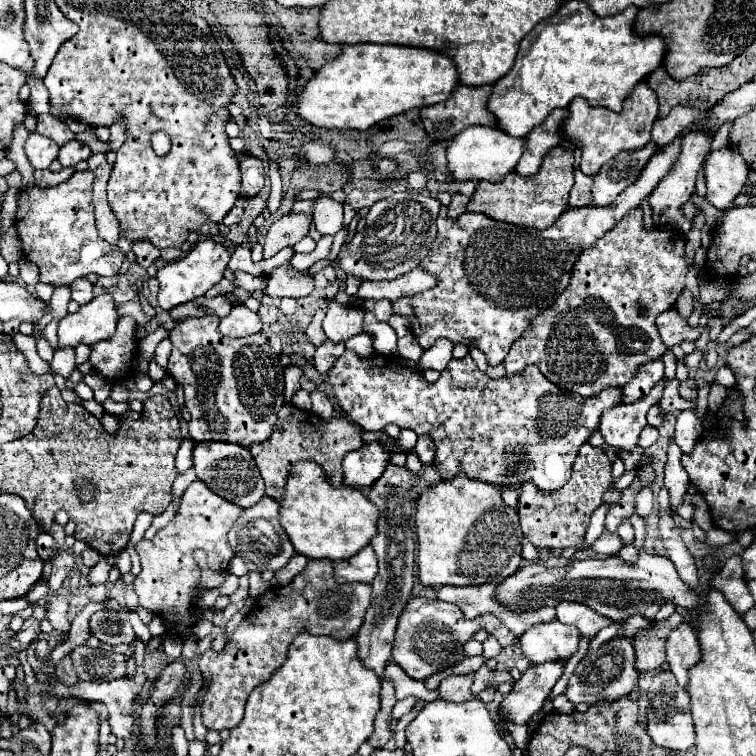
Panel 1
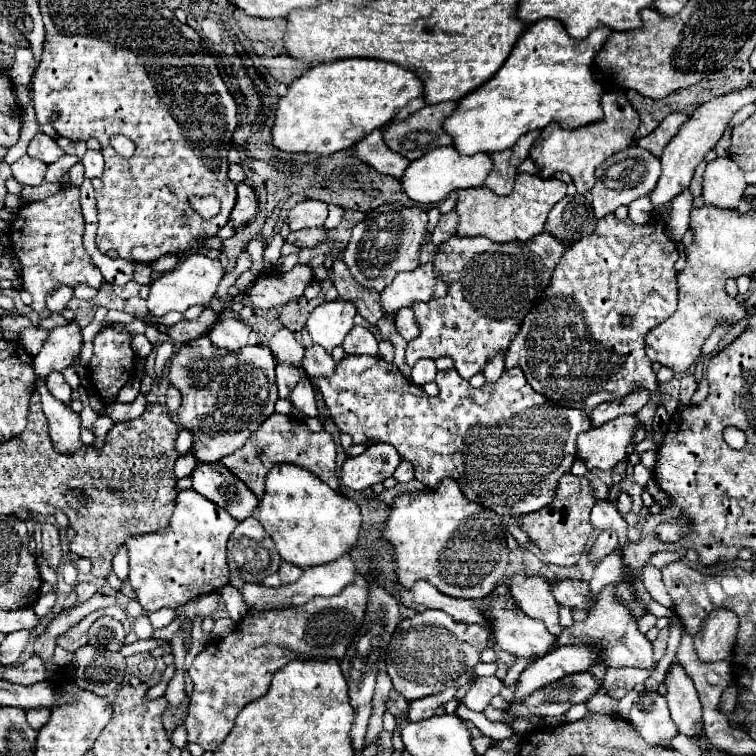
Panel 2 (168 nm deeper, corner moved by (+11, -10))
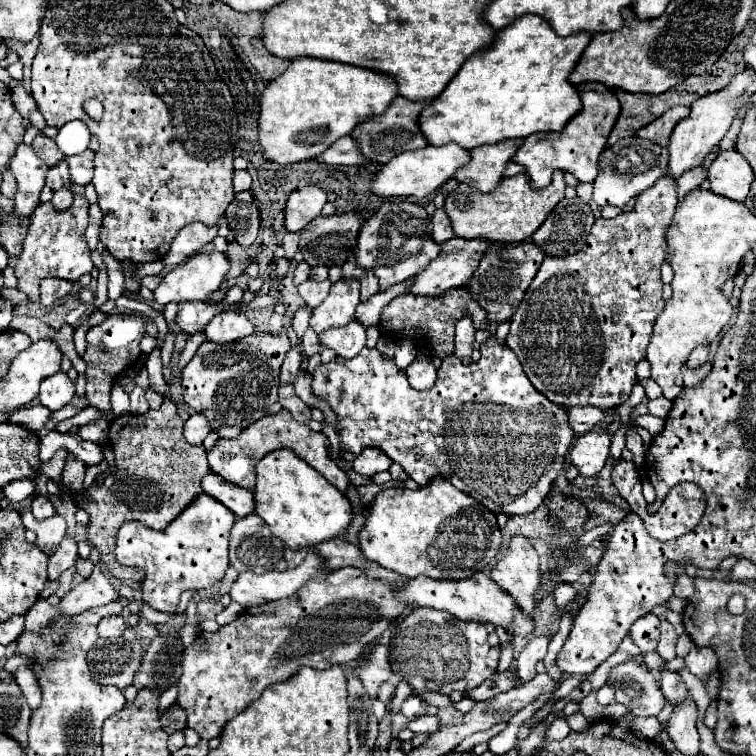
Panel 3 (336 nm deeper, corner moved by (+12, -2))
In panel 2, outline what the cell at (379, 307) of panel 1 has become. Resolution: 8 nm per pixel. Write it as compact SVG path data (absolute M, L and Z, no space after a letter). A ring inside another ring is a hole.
M341 257L333 261L333 273L335 273L335 287L339 289L341 299L351 301L369 325L377 325L377 321L383 317L383 309L379 305L379 293L357 285Z

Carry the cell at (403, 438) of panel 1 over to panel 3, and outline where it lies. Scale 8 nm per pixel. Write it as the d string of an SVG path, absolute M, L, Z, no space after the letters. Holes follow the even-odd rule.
M366 447L354 459L354 471L360 473L360 475L364 475L364 477L372 477L374 473L388 471L390 465L392 465L392 461L388 459L388 455L384 455L384 451L380 451L376 447Z

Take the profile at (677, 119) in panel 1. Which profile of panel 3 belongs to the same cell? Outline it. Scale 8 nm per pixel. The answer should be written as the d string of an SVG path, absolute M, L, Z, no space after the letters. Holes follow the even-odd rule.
M684 105L672 107L672 109L668 109L662 117L658 117L658 119L652 121L650 125L642 127L642 129L638 131L638 137L650 139L650 141L666 147L666 145L670 143L670 135L672 135L672 131L674 131L676 123L682 121L688 113L690 113L690 107L684 107Z

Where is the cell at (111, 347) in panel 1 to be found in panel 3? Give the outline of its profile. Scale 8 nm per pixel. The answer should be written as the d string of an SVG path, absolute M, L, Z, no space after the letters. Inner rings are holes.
M108 315L100 325L90 327L86 333L86 397L92 407L102 413L112 413L110 391L116 377L128 369L140 355L140 341L146 335L146 321L142 315Z

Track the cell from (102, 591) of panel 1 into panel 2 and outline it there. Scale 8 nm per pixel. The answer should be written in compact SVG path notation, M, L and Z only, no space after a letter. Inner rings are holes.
M79 583L79 585L75 587L75 593L77 593L77 603L87 601L87 599L89 599L95 591L97 591L97 589L95 589L95 585L93 585L93 583Z

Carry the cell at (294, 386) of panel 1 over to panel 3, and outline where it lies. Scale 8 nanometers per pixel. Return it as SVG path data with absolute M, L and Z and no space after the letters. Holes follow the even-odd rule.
M292 347L290 353L286 355L284 363L282 363L282 369L280 369L280 383L292 383L294 381L294 377L300 371L300 361L302 361L300 351L296 347Z

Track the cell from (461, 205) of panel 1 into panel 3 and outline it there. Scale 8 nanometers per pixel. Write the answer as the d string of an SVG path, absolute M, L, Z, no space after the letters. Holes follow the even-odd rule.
M436 209L434 211L434 217L432 217L432 225L434 225L434 241L438 243L444 243L448 239L454 237L454 231L452 231L452 221L450 217L446 215L444 209Z

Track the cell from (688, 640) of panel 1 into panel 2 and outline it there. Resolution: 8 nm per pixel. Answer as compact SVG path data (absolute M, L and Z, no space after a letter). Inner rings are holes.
M675 661L669 665L667 677L665 677L665 687L667 687L667 703L671 711L671 719L677 723L679 733L689 735L689 737L699 737L701 735L701 703L699 695L695 691L693 681L685 673L685 669Z

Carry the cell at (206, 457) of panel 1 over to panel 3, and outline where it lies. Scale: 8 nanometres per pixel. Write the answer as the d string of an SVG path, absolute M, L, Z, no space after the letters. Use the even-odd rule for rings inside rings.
M208 473L202 479L202 487L206 495L212 495L216 501L224 503L236 517L244 517L254 511L254 493L228 483L220 475Z

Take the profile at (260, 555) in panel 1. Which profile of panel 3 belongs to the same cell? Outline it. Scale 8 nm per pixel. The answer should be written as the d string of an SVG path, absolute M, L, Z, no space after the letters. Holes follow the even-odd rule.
M256 513L234 523L230 535L230 565L238 571L264 573L276 569L282 557L284 543L272 535L270 527Z

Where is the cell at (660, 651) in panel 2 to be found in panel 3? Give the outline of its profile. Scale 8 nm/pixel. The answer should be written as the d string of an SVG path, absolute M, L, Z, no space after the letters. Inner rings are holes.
M662 621L662 635L660 635L660 643L658 643L656 653L658 653L664 661L670 661L670 659L676 657L676 653L674 653L676 639L678 639L678 635L676 635L674 627L672 627L668 621Z

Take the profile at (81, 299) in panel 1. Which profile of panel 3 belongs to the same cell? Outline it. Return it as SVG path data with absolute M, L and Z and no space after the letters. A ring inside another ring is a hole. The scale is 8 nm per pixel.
M42 279L40 281L40 303L52 305L56 299L68 295L72 291L72 283L64 279Z

